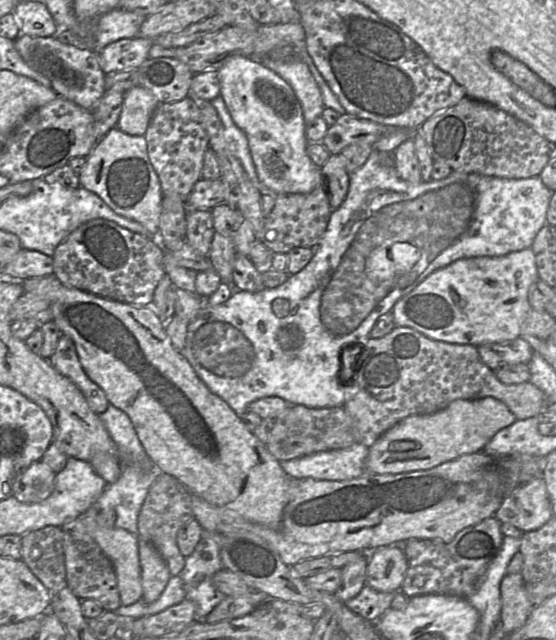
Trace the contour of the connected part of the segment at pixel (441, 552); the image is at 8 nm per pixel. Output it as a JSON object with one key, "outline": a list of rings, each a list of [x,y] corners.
{"outline":[[[489,517],[479,524],[467,527],[456,534],[452,541],[408,540],[402,550],[408,561],[408,569],[401,591],[407,598],[417,595],[444,594],[468,598],[476,589],[476,583],[487,566],[501,549],[504,535],[500,522]]]}

